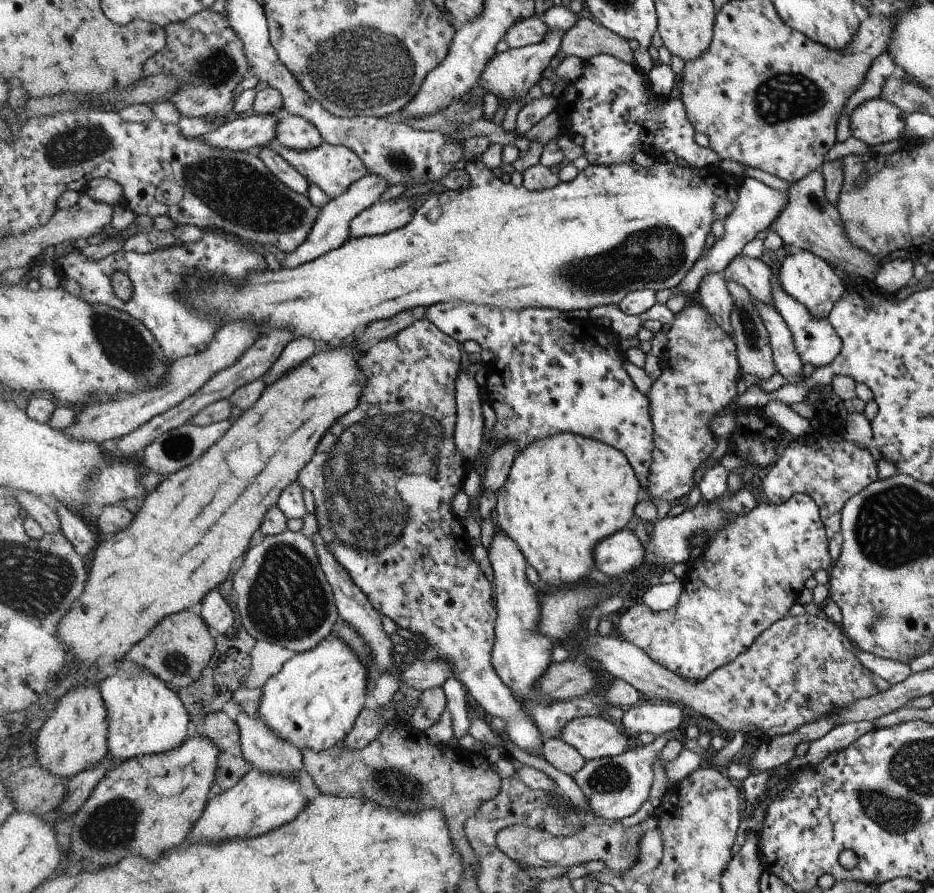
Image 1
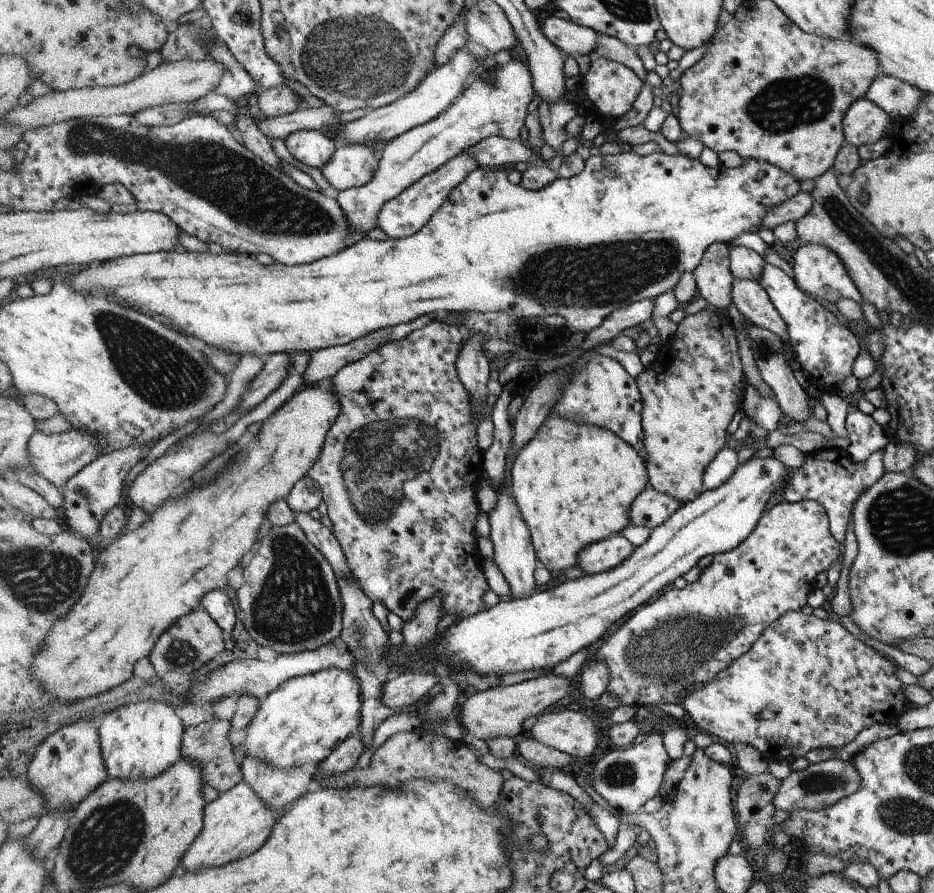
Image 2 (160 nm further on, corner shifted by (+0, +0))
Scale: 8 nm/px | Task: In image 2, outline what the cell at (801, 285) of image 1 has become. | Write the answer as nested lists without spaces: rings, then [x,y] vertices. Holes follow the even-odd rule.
[[[808,243],[801,246],[793,256],[794,278],[796,278],[797,286],[802,290],[825,298],[831,303],[835,303],[838,299],[847,298],[855,300],[860,305],[863,304],[863,295],[860,294],[844,262],[830,247]]]

